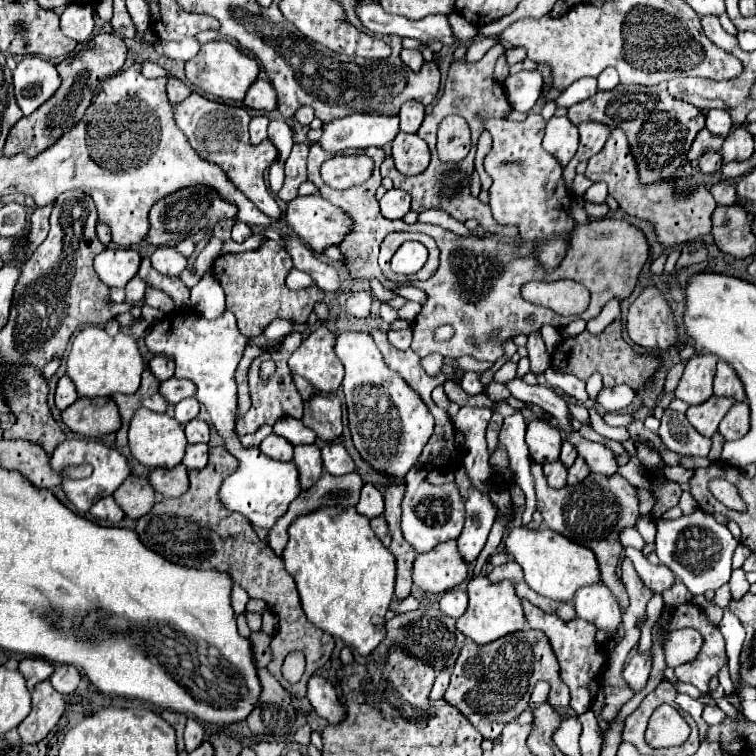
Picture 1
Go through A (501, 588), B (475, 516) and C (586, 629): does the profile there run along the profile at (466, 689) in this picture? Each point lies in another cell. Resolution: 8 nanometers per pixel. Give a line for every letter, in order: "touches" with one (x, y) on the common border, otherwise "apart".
A: touches (497, 639)
B: apart
C: touches (557, 662)

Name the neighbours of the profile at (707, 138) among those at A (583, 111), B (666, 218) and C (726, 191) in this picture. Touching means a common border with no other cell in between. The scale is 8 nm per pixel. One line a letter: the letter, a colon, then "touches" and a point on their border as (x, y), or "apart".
A: touches (691, 144)
B: apart
C: apart

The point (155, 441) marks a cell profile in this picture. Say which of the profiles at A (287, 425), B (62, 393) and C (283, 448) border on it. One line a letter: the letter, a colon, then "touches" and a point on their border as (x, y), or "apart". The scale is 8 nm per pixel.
A: apart
B: apart
C: apart

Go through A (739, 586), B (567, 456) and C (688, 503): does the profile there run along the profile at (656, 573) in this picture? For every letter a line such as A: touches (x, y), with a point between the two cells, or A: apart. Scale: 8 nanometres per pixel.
A: apart
B: apart
C: apart

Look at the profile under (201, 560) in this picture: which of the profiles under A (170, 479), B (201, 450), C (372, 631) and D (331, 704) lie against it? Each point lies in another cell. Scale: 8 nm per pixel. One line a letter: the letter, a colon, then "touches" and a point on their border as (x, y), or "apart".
A: touches (183, 493)
B: touches (206, 462)
C: touches (300, 601)
D: touches (306, 683)

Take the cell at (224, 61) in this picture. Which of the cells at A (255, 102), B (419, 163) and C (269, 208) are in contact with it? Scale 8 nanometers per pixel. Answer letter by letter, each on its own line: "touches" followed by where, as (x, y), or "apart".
A: touches (248, 88)
B: apart
C: touches (200, 92)

